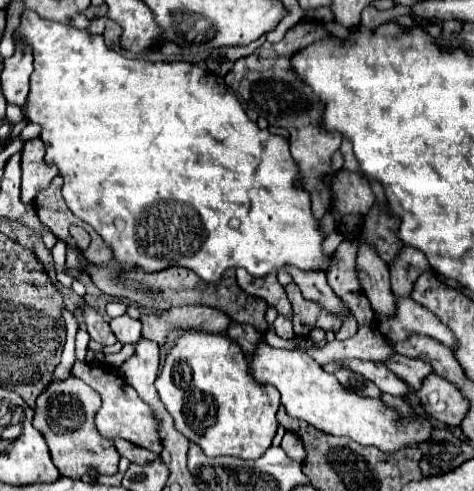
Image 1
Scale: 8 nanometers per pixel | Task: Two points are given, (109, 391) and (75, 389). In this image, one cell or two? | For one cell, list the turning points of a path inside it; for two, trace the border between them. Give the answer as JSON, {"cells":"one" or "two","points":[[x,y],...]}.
{"cells":"two","points":[[71,376],[81,379],[86,385],[89,385],[100,394],[101,407],[95,414],[94,423],[102,437],[113,440]]}

